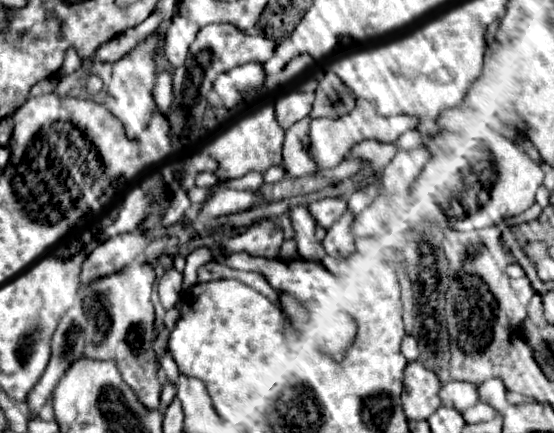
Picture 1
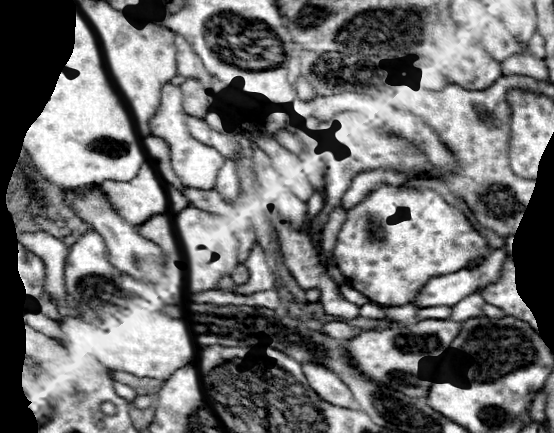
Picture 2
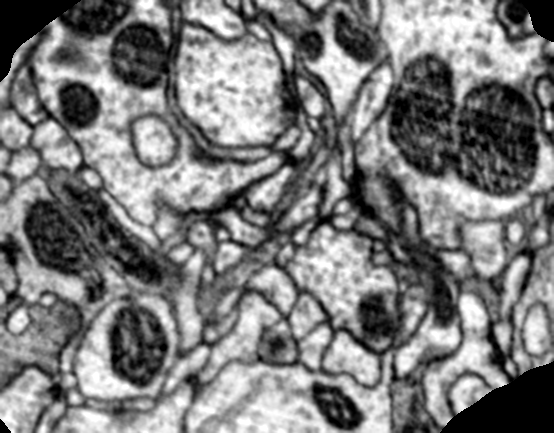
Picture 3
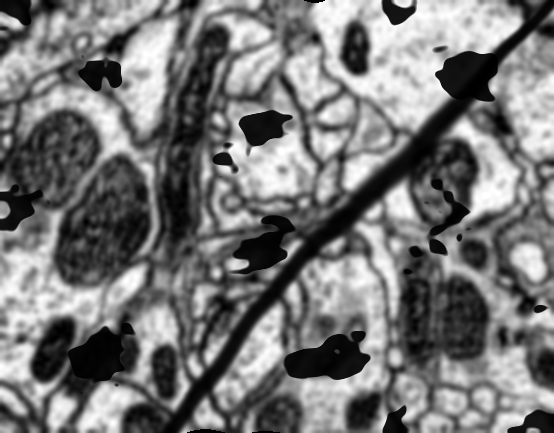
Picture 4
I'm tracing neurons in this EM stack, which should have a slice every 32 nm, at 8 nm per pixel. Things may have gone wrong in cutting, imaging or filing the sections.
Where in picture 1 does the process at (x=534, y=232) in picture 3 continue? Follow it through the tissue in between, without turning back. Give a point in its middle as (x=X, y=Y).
(x=72, y=62)

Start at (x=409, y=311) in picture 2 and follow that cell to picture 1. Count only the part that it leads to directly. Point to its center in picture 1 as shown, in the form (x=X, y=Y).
(x=170, y=367)

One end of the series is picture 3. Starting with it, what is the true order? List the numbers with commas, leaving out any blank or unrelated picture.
3, 1, 4, 2

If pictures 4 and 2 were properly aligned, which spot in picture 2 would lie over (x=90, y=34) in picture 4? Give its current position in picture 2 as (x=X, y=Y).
(x=100, y=399)

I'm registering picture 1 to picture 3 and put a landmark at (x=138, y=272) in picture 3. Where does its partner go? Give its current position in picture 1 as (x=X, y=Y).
(x=423, y=238)

